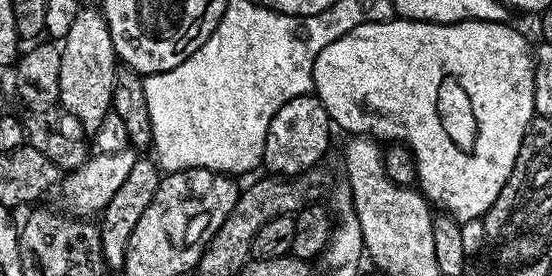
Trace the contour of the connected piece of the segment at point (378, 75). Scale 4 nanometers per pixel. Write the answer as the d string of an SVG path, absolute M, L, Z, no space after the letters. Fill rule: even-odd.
M392 18L384 23L364 23L351 29L343 37L331 41L327 49L323 49L313 62L313 91L317 100L327 109L330 120L337 123L345 131L353 131L354 136L372 137L374 140L400 141L413 151L417 166L417 183L419 190L434 208L444 214L453 216L458 221L480 219L491 209L495 197L503 189L507 177L511 177L511 169L515 165L515 157L521 148L521 142L535 118L533 109L533 64L535 62L531 43L524 39L508 22L488 23L478 19L468 19L462 23L414 23L412 19Z

